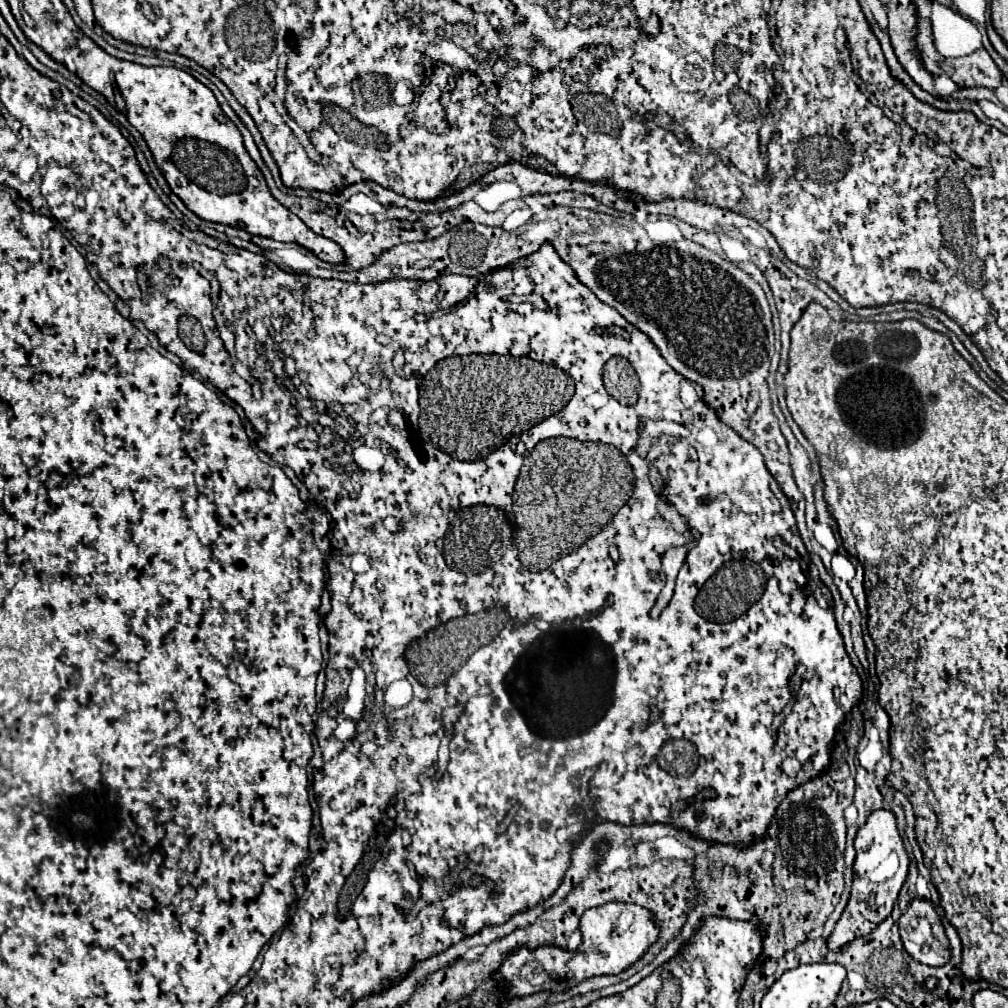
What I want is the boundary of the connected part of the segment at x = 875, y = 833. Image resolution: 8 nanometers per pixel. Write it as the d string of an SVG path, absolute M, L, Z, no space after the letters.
M876 810L870 814L868 822L858 830L854 838L854 848L856 862L850 900L826 942L828 950L836 950L854 938L868 936L884 918L888 918L908 874L908 854L904 850L902 838L898 836L896 816L890 810Z

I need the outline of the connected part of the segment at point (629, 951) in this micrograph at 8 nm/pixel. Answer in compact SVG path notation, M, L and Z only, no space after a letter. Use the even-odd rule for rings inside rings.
M610 902L598 908L590 908L588 912L584 912L580 930L582 930L582 944L576 952L556 950L554 946L540 946L536 950L518 948L504 960L502 968L494 974L494 978L502 980L508 986L506 994L510 998L528 996L540 990L564 990L564 986L574 986L590 976L618 974L626 970L656 942L658 936L652 912L637 904L623 902ZM625 913L626 932L618 933L616 929L618 918ZM602 954L608 954L608 958ZM534 974L546 974L546 978L536 978Z

